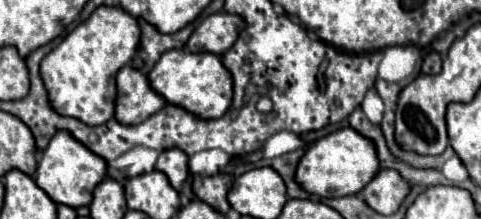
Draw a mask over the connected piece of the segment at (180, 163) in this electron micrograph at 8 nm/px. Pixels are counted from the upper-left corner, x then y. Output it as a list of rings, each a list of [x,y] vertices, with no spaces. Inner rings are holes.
[[[170,148],[160,152],[158,162],[156,162],[156,170],[160,170],[162,174],[168,176],[172,188],[180,188],[182,182],[188,176],[188,156],[184,152],[180,152],[178,148]]]

